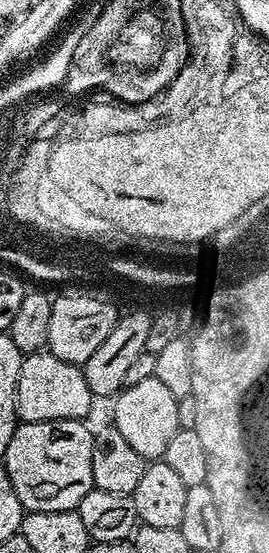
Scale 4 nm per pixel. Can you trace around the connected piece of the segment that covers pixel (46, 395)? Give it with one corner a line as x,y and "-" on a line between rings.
30,352
25,355
22,370
18,370
16,391
16,415
26,423
50,422
51,420
85,419
92,408
94,397
86,384
83,367
62,362
53,352

